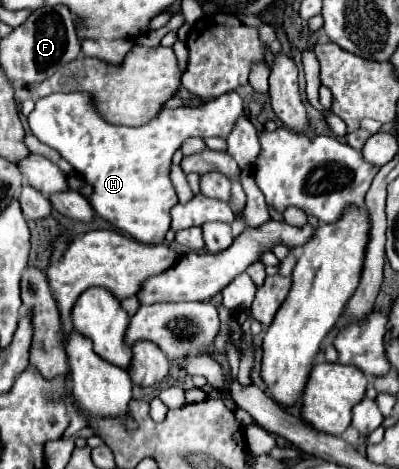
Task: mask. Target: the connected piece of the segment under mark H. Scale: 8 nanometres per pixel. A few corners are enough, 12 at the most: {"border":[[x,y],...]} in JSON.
{"border":[[227,92],[131,128],[93,96],[39,98],[31,132],[91,184],[89,204],[161,244],[179,202],[173,152],[227,138]]}

